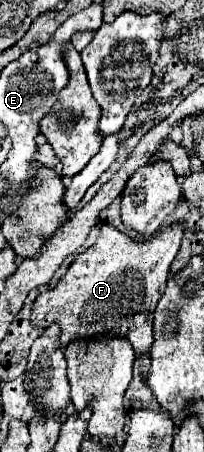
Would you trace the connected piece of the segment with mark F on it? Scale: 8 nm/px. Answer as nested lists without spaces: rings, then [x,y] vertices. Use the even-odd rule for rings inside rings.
[[[178,223],[172,227],[164,227],[152,239],[132,241],[130,237],[120,233],[116,227],[104,225],[100,229],[100,237],[96,239],[96,243],[92,247],[88,247],[86,251],[82,251],[80,255],[76,255],[74,263],[70,265],[66,275],[58,281],[58,285],[36,297],[36,301],[32,305],[32,313],[30,313],[32,325],[46,329],[50,323],[58,323],[62,329],[62,333],[60,333],[62,349],[70,341],[82,339],[82,337],[86,337],[86,339],[124,337],[132,343],[136,355],[148,353],[150,345],[152,345],[152,313],[154,313],[154,307],[166,289],[170,263],[174,261],[178,249],[180,249],[182,231],[184,231],[184,225]]]

